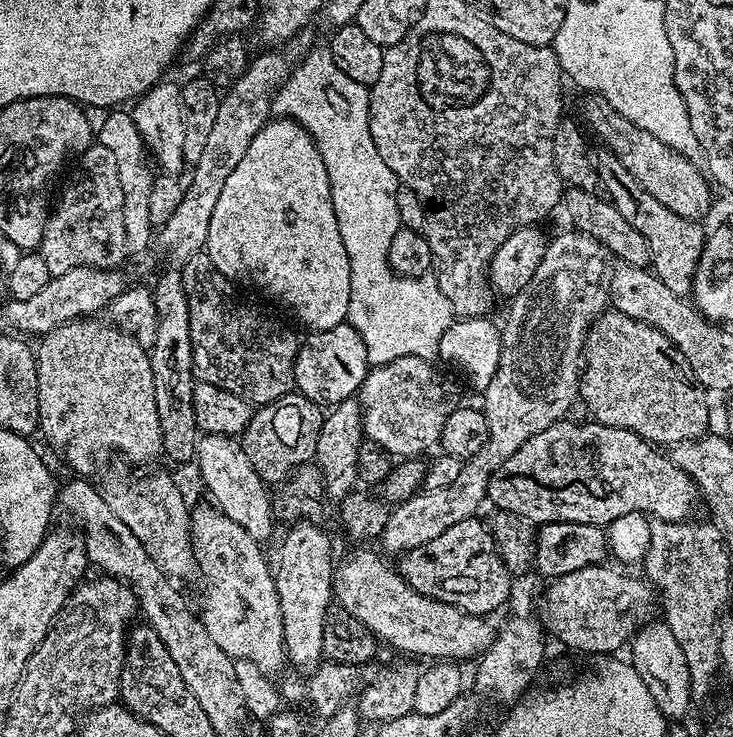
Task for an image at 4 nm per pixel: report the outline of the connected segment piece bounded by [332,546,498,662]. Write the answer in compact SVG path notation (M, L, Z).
M368 546L359 548L362 549L350 553L341 564L339 561L335 565L332 573L332 594L335 603L341 604L344 607L341 609L347 615L358 618L358 622L365 624L376 635L377 641L384 643L385 640L390 647L410 652L414 656L437 656L435 659L440 662L463 662L467 656L479 658L491 647L498 633L495 627L492 629L491 619L475 616L453 604L418 594L418 590L411 588L395 567L387 568L384 565L385 557L379 551L371 552L368 549L371 547Z

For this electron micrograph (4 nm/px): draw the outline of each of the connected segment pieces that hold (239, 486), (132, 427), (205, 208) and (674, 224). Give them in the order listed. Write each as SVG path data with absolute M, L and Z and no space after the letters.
M222 434L201 435L196 443L195 467L200 467L200 476L206 487L212 491L215 507L226 514L232 522L238 522L250 538L266 542L272 536L272 516L274 520L274 500L270 495L258 470L250 466L250 458L246 458L243 443L235 436Z
M77 318L69 320L67 324L62 324L45 332L39 341L40 348L35 349L36 353L36 373L38 374L38 414L40 415L39 435L44 435L48 439L48 444L73 468L73 473L81 477L88 478L93 474L92 463L96 460L99 452L121 452L128 460L133 460L136 464L144 464L147 460L152 460L157 455L161 455L162 434L158 426L158 405L154 402L154 370L150 370L149 349L143 348L137 342L135 336L121 330L119 327L111 326L107 328L104 324L92 320L96 318Z
M266 51L268 52L258 57L257 60L255 57L242 74L242 78L238 78L238 82L230 85L221 95L218 114L213 128L210 129L206 146L202 150L200 157L198 157L198 162L191 165L192 181L187 181L182 202L178 202L178 210L174 210L174 214L170 214L168 221L159 229L160 248L172 260L183 262L189 260L194 254L207 249L208 235L210 234L210 214L214 214L214 205L218 203L218 198L222 195L222 189L226 187L226 178L230 178L230 174L236 169L238 162L242 162L242 157L246 154L246 150L250 150L250 142L254 142L254 134L258 134L258 130L262 130L262 126L267 124L273 115L272 98L276 95L277 90L284 85L288 75L290 75L290 63L288 64L286 57L279 56L276 53L279 51Z
M600 146L597 149L594 152L596 173L607 199L611 200L618 214L622 214L622 218L626 218L626 222L630 222L630 226L634 226L634 230L638 230L638 234L646 238L652 258L651 271L673 294L687 297L692 291L692 280L696 277L700 255L704 252L705 229L700 229L699 223L682 218L674 210L662 206L662 202L658 202L654 194L646 194L638 178L634 178L634 174L630 174L630 170L626 170L626 166L618 162L618 158L614 158L609 148Z

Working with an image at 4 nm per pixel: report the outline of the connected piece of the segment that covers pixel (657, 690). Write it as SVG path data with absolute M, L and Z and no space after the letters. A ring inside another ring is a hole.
M656 618L643 624L630 641L630 663L638 670L640 677L646 682L654 702L664 716L680 718L688 712L688 707L694 704L692 699L692 683L690 682L690 666L686 666L686 654L682 654L682 646L674 639L670 626L663 619Z

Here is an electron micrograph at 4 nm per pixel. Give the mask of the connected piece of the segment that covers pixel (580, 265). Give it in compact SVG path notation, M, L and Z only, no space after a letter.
M567 230L561 236L552 236L548 242L548 249L546 250L546 258L542 258L542 266L538 266L538 270L534 270L534 278L530 278L530 282L526 282L526 286L519 292L518 295L511 297L510 304L512 309L508 312L508 321L502 324L502 335L500 341L502 342L502 354L498 358L498 370L494 374L494 378L490 382L490 386L483 389L482 396L484 396L484 404L482 403L482 411L486 422L488 423L488 437L484 443L484 449L478 454L474 454L468 460L464 461L462 471L458 473L458 478L454 478L454 482L450 482L450 486L442 486L438 490L421 490L415 496L411 496L408 500L403 500L401 504L395 505L388 513L388 521L384 527L384 534L382 543L384 543L383 551L396 552L395 554L403 554L414 550L418 546L422 546L426 542L431 542L433 538L438 538L438 534L443 534L444 531L450 530L450 526L454 526L457 522L463 520L471 520L477 515L476 512L480 508L480 503L484 504L487 497L487 487L490 486L491 476L496 470L515 451L519 450L524 442L531 435L539 434L546 427L552 423L557 423L559 420L565 419L569 415L568 412L572 408L572 403L577 403L578 393L580 390L580 374L582 371L582 361L584 359L584 339L588 337L588 330L592 327L594 321L598 319L606 311L606 305L609 303L610 297L606 287L606 268L604 272L604 256L606 257L606 250L595 240L592 236L587 236L584 232L577 232L575 230Z

